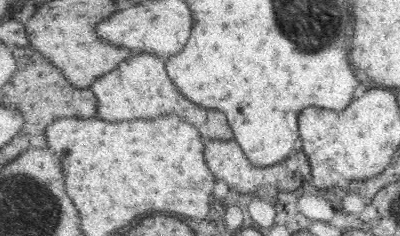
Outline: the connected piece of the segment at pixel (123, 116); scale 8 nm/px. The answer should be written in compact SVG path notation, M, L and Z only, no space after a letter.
M134 53L118 63L116 69L98 77L89 87L96 96L96 115L103 120L125 122L177 114L182 117L182 121L196 125L202 137L218 137L218 141L226 141L226 137L230 137L230 125L226 125L226 116L210 113L208 108L194 105L194 102L182 95L166 72L166 62L154 54Z

